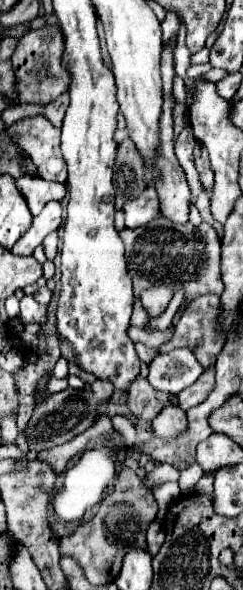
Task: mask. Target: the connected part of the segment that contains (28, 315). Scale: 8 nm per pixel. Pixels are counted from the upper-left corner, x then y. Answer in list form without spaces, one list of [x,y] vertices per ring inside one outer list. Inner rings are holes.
[[[25,296],[20,301],[20,315],[23,322],[39,322],[39,326],[43,326],[47,322],[47,304],[39,304],[35,302],[33,296]]]

